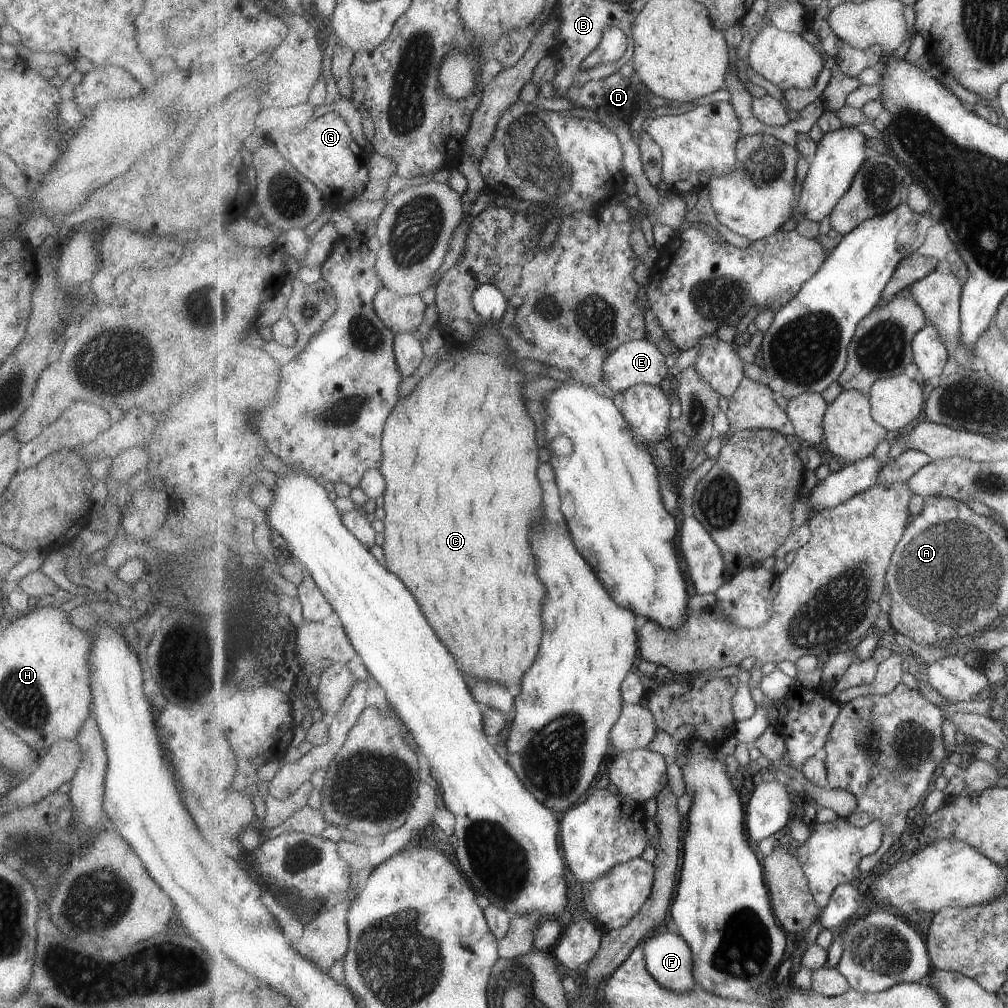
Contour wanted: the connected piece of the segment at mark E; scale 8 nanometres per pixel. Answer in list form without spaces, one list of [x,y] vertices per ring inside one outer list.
[[[635,339],[618,346],[604,362],[604,390],[623,394],[635,385],[663,385],[668,382],[670,367],[665,361],[665,354],[649,339]]]

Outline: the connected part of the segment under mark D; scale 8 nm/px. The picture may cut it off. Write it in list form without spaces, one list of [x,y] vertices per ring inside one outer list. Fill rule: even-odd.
[[[613,73],[611,76],[598,81],[587,81],[582,85],[575,83],[571,86],[565,98],[572,100],[575,107],[593,111],[600,118],[608,117],[609,119],[614,119],[615,121],[629,125],[637,115],[636,111],[638,111],[639,108],[644,108],[645,103],[652,96],[655,96],[655,94],[647,88],[636,73],[631,77]],[[641,84],[645,86],[646,91],[639,92],[639,86],[641,86]]]

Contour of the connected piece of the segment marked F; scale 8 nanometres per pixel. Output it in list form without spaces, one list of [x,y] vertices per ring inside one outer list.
[[[661,929],[646,938],[645,942],[649,972],[665,988],[678,993],[688,993],[699,988],[693,974],[692,947],[683,937]]]

